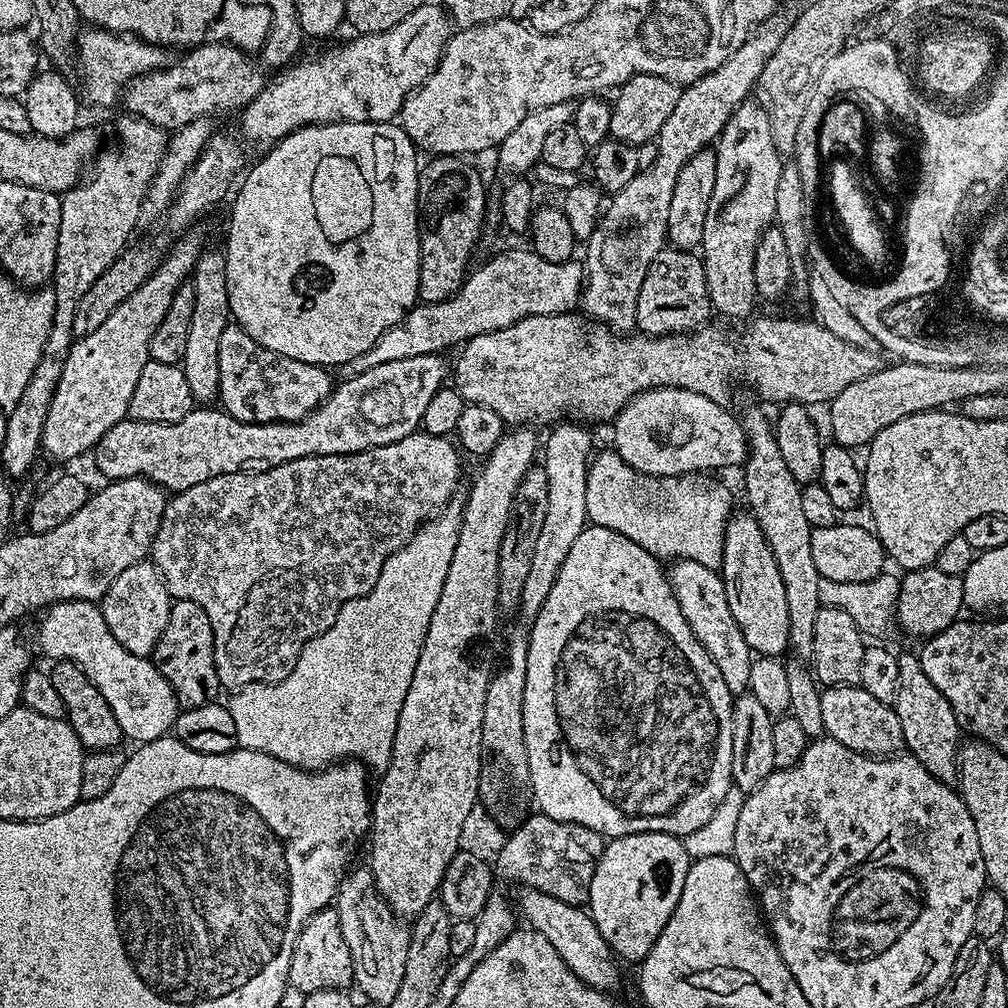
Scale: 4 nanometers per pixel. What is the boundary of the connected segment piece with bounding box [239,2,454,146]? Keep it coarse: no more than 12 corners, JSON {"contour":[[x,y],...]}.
{"contour":[[426,2],[390,30],[285,67],[239,113],[271,146],[311,124],[383,124],[454,25]]}

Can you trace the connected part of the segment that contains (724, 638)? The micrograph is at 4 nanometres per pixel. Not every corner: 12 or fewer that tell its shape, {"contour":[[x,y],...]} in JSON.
{"contour":[[676,560],[674,598],[728,689],[747,692],[754,653],[723,575]]}

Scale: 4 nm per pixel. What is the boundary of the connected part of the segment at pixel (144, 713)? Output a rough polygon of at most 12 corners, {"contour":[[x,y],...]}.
{"contour":[[91,600],[43,613],[36,644],[77,664],[137,745],[182,709],[146,656],[130,654]]}

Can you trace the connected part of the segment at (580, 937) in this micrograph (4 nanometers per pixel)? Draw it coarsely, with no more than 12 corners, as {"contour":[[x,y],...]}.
{"contour":[[524,888],[518,912],[582,982],[612,994],[617,957],[591,912]]}

